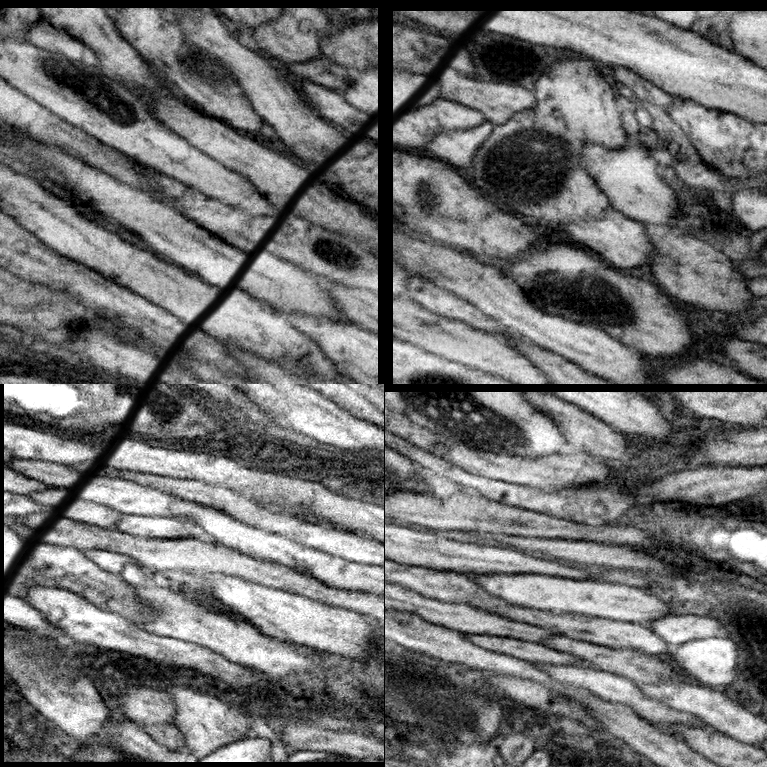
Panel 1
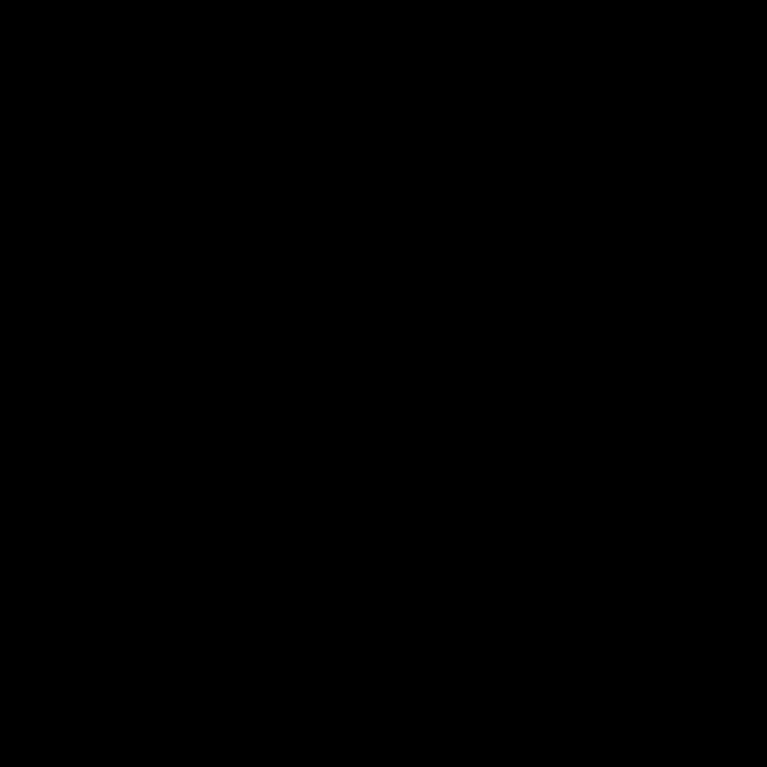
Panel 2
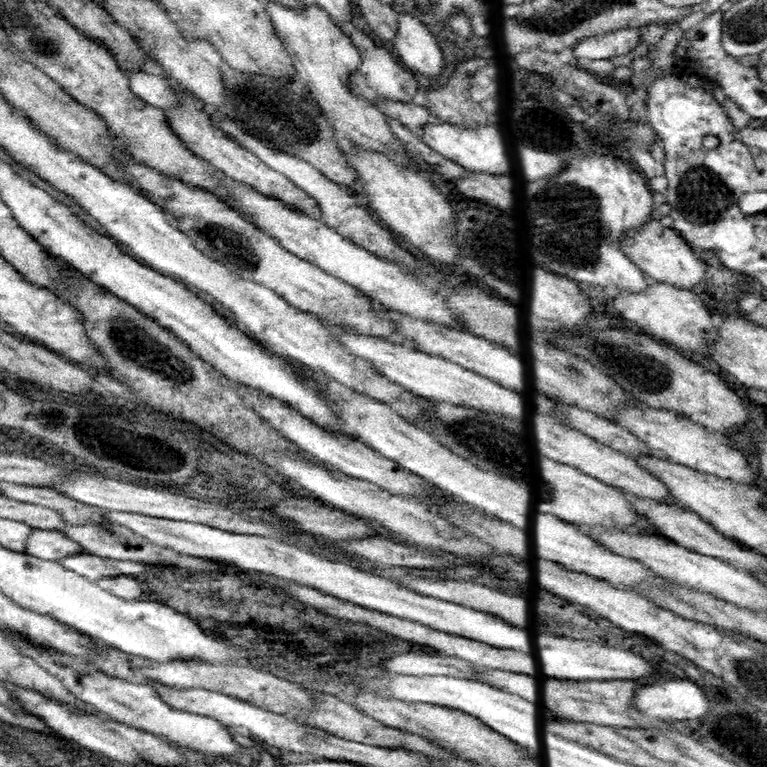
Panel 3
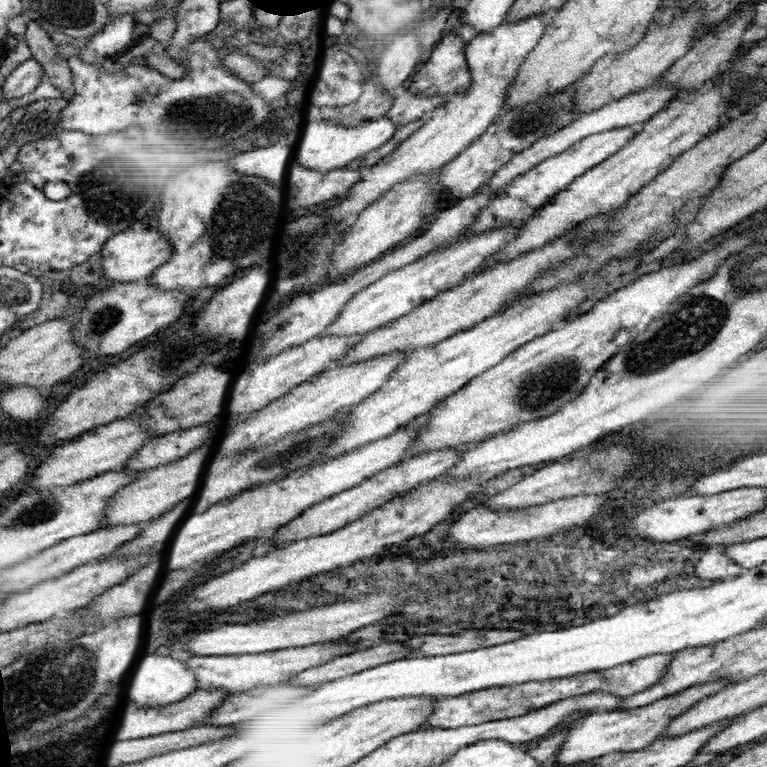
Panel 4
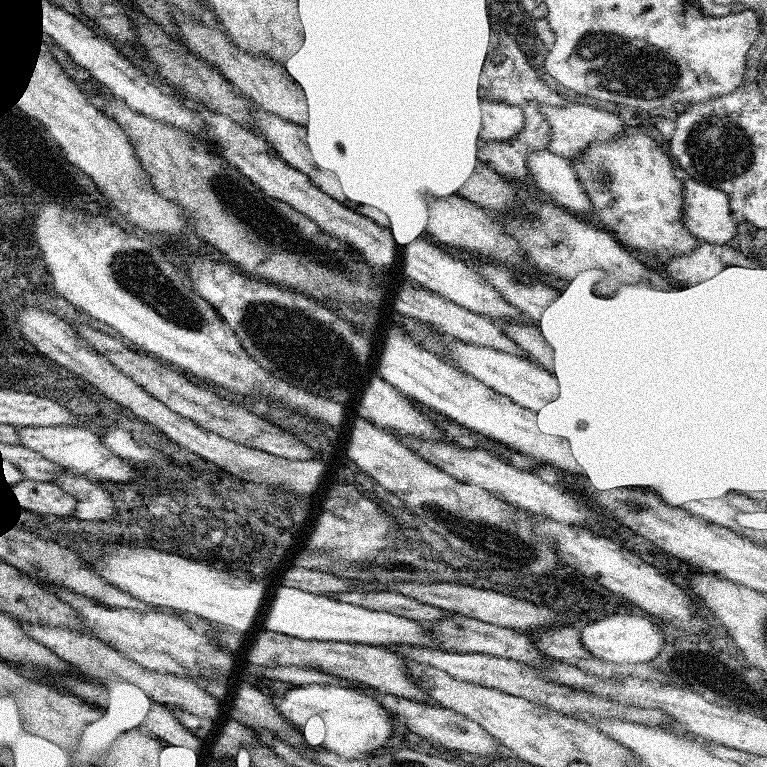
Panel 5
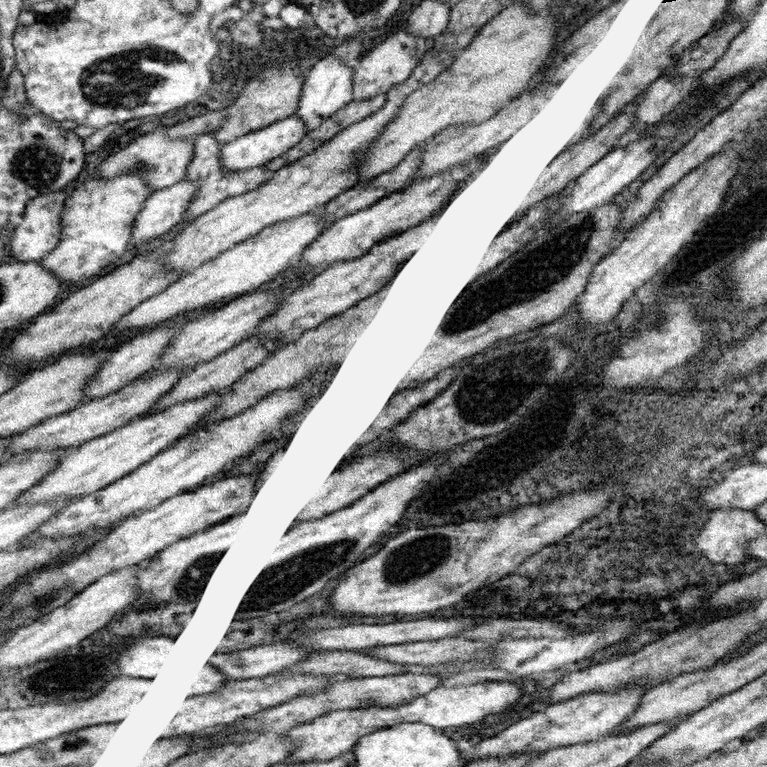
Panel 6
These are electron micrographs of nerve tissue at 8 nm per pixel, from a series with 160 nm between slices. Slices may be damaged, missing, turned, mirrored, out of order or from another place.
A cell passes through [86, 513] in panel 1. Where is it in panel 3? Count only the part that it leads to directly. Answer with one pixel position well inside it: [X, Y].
[49, 545]

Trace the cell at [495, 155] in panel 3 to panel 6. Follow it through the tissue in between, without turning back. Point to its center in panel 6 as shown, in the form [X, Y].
[256, 149]

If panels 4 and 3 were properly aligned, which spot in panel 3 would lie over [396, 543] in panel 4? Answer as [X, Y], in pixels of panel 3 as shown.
[435, 560]

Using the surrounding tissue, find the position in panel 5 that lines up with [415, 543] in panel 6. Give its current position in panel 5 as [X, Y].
[350, 497]

